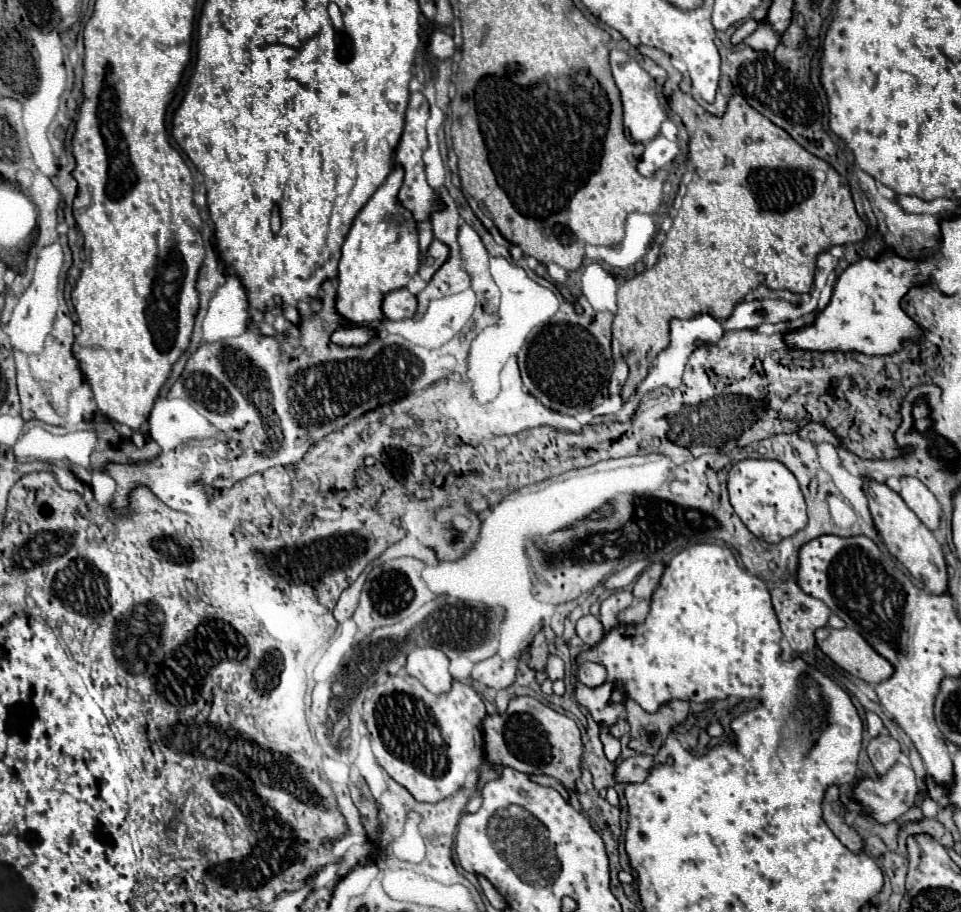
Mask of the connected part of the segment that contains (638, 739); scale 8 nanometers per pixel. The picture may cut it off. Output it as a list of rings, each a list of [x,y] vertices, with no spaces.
[[[680,699],[662,705],[662,709],[658,709],[656,713],[646,713],[638,703],[626,701],[626,719],[632,727],[630,747],[640,753],[656,755],[672,727],[684,723],[688,713],[688,703]]]

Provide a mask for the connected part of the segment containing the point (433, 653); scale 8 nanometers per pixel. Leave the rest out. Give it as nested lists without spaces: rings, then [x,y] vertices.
[[[416,647],[408,653],[406,671],[416,677],[432,693],[448,693],[452,677],[448,673],[448,657],[434,647]]]

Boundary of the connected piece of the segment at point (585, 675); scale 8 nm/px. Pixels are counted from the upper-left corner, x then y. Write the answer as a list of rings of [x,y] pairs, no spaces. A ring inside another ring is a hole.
[[[582,663],[578,669],[578,679],[588,687],[602,685],[606,679],[606,669],[598,663]]]

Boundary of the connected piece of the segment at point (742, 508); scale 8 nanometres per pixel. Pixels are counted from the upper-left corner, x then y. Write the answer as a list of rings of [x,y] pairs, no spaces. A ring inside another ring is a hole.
[[[744,459],[734,463],[728,473],[728,495],[730,505],[748,527],[748,531],[768,543],[780,543],[782,539],[804,529],[808,523],[806,503],[798,481],[794,473],[780,461]]]

